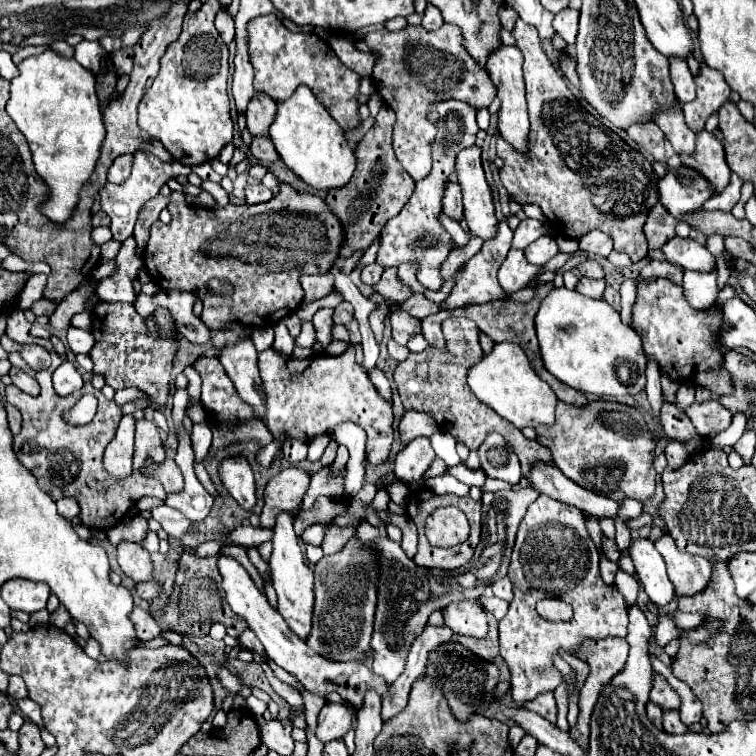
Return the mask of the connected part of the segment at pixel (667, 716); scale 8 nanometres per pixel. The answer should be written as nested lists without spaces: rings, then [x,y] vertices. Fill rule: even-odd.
[[[663,709],[663,729],[675,735],[687,731],[687,727],[679,719],[679,709]]]

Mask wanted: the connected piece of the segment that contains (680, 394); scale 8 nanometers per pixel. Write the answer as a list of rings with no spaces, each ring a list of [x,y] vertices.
[[[681,385],[677,391],[677,407],[685,411],[693,401],[695,401],[695,389],[689,385]]]

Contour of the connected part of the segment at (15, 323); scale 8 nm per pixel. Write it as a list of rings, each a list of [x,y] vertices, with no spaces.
[[[13,309],[13,311],[9,313],[7,331],[5,331],[5,333],[7,333],[13,341],[17,341],[17,343],[39,343],[39,345],[43,345],[45,349],[53,349],[53,347],[51,347],[51,341],[31,335],[31,323],[25,319],[25,315],[23,315],[21,309]]]

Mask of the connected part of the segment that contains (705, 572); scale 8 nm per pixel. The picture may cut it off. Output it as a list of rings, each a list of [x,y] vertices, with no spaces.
[[[663,535],[655,541],[657,551],[667,563],[667,573],[679,597],[703,593],[711,581],[711,563],[697,555],[677,551],[677,545],[669,535]]]

